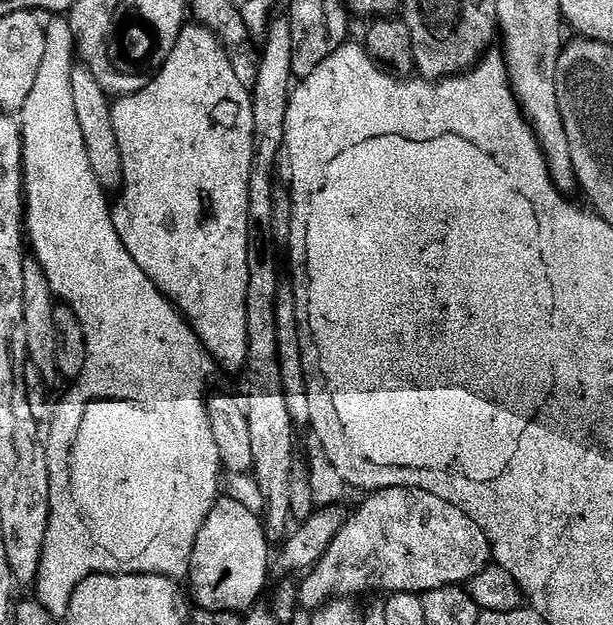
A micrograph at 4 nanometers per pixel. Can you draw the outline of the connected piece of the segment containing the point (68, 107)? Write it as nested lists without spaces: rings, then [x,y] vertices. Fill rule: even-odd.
[[[52,16],[52,19],[47,19],[44,27],[44,35],[46,36],[46,53],[42,56],[42,65],[38,68],[38,77],[34,79],[34,88],[30,88],[30,96],[26,96],[26,104],[18,111],[18,121],[20,124],[20,135],[24,141],[24,229],[26,231],[26,242],[30,247],[31,257],[39,264],[40,270],[44,273],[45,280],[49,284],[49,288],[52,290],[53,295],[61,303],[65,302],[70,309],[76,313],[75,321],[82,328],[83,338],[86,340],[86,364],[83,365],[83,370],[77,377],[68,391],[64,399],[60,403],[55,403],[54,409],[50,414],[50,421],[47,423],[46,429],[46,449],[48,452],[48,475],[50,476],[50,516],[48,517],[48,531],[46,532],[46,544],[44,545],[44,551],[42,552],[42,560],[40,561],[40,574],[36,577],[34,583],[34,590],[37,590],[38,600],[49,608],[60,608],[67,607],[68,599],[72,597],[72,593],[78,588],[78,584],[82,584],[82,580],[89,578],[91,574],[157,574],[163,578],[170,578],[173,580],[181,580],[180,578],[187,579],[189,577],[192,568],[192,553],[194,552],[194,544],[196,543],[196,537],[198,532],[202,528],[202,524],[206,520],[206,516],[212,511],[212,506],[218,501],[218,495],[222,490],[222,467],[220,465],[220,457],[218,456],[218,444],[214,444],[214,432],[210,432],[210,420],[208,419],[208,402],[206,397],[204,398],[204,389],[208,386],[208,377],[211,376],[212,370],[214,371],[214,363],[212,361],[211,354],[204,349],[204,345],[200,343],[200,337],[195,334],[192,330],[192,326],[188,323],[185,318],[179,316],[173,316],[168,322],[168,331],[164,334],[164,343],[160,346],[160,310],[169,309],[170,303],[167,296],[165,296],[160,289],[153,284],[153,282],[146,276],[146,272],[142,272],[142,268],[138,268],[138,264],[134,264],[134,260],[130,256],[130,252],[126,252],[126,248],[122,244],[122,240],[118,236],[118,232],[114,228],[112,223],[112,211],[110,209],[109,199],[106,197],[106,191],[103,186],[98,184],[98,180],[94,176],[94,168],[90,168],[90,156],[86,156],[86,140],[82,140],[82,127],[78,124],[78,116],[74,113],[74,96],[70,93],[70,76],[72,75],[72,68],[74,65],[74,59],[72,59],[72,49],[78,46],[74,28],[68,22],[67,17],[64,16]],[[132,350],[149,350],[152,355],[140,354],[136,358],[136,354]],[[94,458],[102,458],[103,462],[90,462]]]

